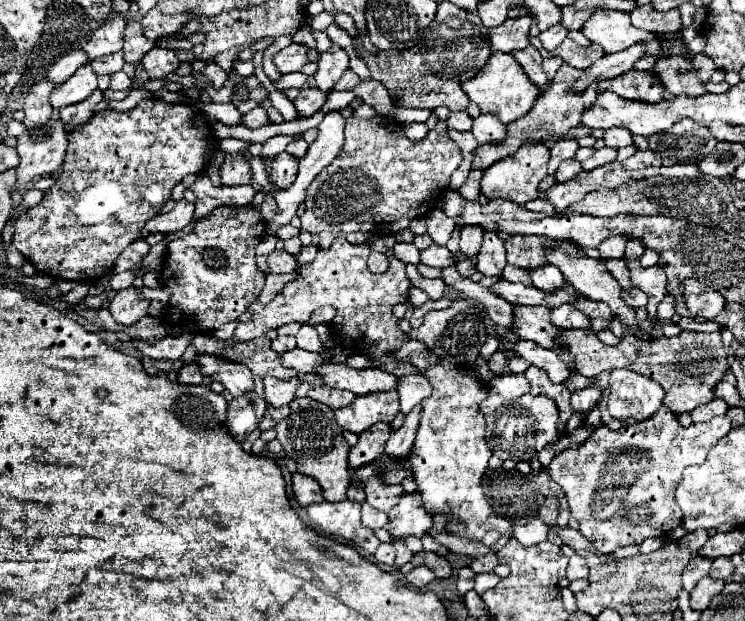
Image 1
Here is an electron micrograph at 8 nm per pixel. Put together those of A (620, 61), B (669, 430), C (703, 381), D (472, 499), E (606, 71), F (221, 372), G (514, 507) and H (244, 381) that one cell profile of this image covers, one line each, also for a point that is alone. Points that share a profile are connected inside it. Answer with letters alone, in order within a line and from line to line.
A E
B
C
D
F H
G

